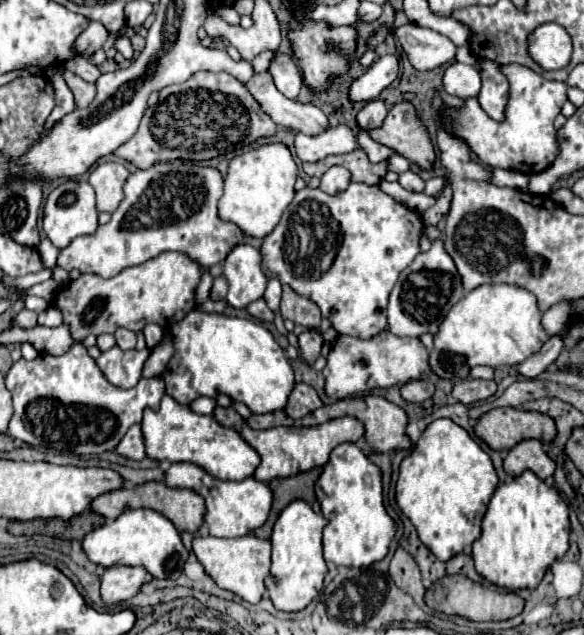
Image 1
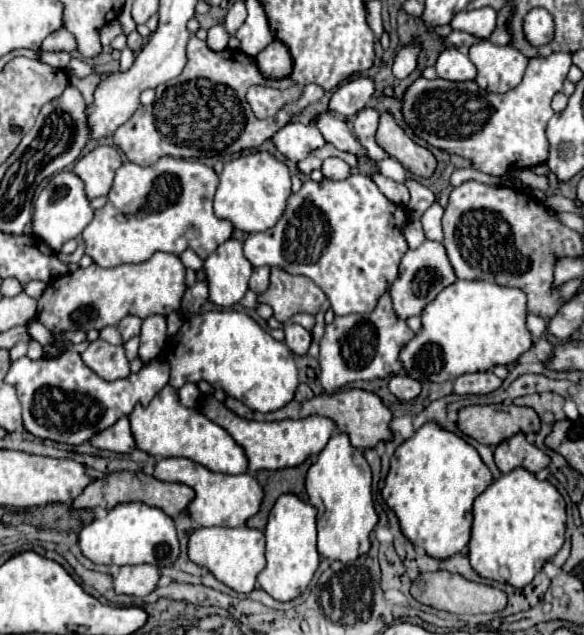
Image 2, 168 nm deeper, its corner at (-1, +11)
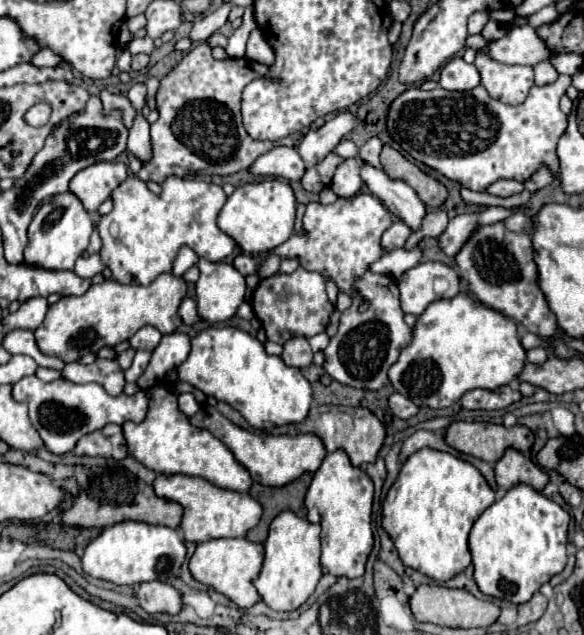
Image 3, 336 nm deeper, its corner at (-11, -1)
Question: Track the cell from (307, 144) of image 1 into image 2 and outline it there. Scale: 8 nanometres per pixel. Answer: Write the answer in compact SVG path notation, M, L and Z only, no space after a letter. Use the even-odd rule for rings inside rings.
M289 122L273 136L273 142L279 148L279 152L293 162L303 160L309 152L325 144L315 124L301 124L301 122Z

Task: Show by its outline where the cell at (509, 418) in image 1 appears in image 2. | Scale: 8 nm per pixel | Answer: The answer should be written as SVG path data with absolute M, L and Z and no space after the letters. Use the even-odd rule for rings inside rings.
M467 406L459 410L457 420L461 432L475 438L481 444L497 446L501 440L517 432L537 434L541 420L533 408L515 406L497 408L497 406Z

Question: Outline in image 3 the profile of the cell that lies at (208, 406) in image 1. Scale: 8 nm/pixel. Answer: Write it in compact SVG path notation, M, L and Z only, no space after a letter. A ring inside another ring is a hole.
M179 394L179 410L187 416L193 416L199 410L199 402L193 394Z

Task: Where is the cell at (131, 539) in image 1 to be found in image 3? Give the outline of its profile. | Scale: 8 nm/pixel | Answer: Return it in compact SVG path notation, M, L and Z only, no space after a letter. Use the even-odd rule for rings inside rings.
M121 522L105 528L81 556L85 574L101 578L119 586L133 586L141 582L171 582L185 560L185 544L177 530L167 526L151 526L143 522Z

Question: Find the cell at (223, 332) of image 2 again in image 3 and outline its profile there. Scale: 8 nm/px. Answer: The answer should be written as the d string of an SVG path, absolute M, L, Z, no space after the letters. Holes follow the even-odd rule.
M211 326L199 332L191 340L191 352L187 360L179 366L179 380L189 382L191 386L199 388L205 396L213 396L215 400L227 402L229 406L239 410L253 428L271 428L271 426L283 426L291 422L299 424L307 418L307 412L313 400L311 384L307 382L307 378L301 374L299 368L289 368L283 364L279 356L269 356L257 338L237 328L213 328Z

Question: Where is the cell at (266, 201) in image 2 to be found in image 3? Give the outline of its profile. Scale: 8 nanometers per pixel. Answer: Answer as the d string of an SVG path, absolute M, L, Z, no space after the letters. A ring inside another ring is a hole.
M263 180L247 182L235 188L227 198L223 210L219 212L219 228L235 240L235 244L245 254L263 254L271 252L283 244L293 234L295 224L295 196L293 190L281 180Z

